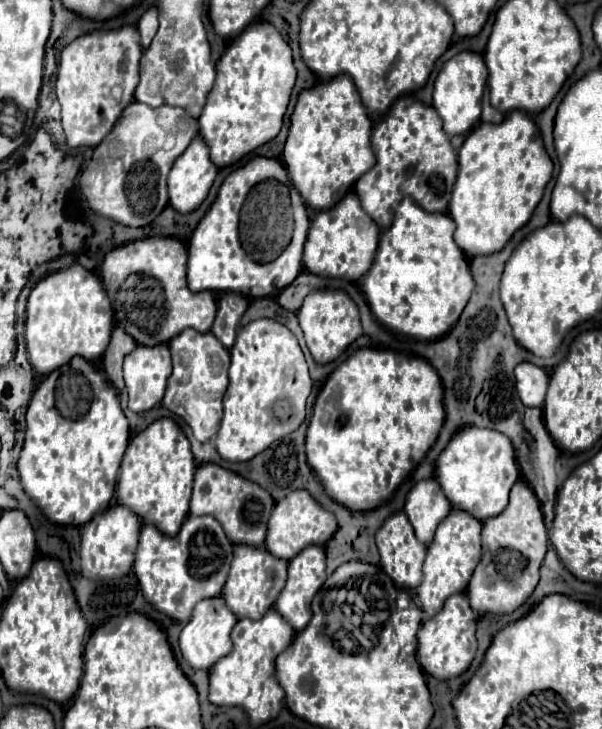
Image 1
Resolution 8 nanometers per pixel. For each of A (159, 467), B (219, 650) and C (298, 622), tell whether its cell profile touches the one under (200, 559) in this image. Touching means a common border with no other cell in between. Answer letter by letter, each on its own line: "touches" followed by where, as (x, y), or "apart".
A: touches (163, 531)
B: touches (197, 603)
C: apart

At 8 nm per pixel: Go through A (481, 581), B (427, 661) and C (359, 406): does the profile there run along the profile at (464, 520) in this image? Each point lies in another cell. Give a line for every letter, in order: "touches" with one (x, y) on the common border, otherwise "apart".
A: touches (479, 557)
B: touches (443, 603)
C: apart

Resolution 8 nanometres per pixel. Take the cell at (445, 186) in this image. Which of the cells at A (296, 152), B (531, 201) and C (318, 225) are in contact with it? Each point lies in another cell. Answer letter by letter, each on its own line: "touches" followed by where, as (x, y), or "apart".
A: touches (372, 153)
B: touches (453, 182)
C: touches (366, 211)

